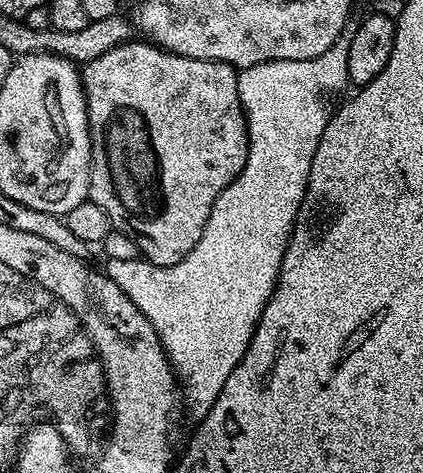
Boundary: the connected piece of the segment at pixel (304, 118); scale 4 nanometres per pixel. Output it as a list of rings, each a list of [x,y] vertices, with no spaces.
[[[334,42],[321,56],[309,60],[273,60],[238,71],[239,99],[247,116],[247,163],[245,168],[217,196],[213,212],[205,224],[201,240],[175,266],[155,266],[142,257],[133,260],[106,259],[105,273],[137,304],[137,308],[153,324],[175,377],[181,383],[185,402],[191,405],[196,419],[202,420],[213,408],[229,372],[245,356],[253,332],[265,312],[269,296],[281,272],[287,241],[295,227],[295,217],[307,191],[309,172],[317,144],[327,127],[329,109],[326,98],[348,85],[347,42]]]

